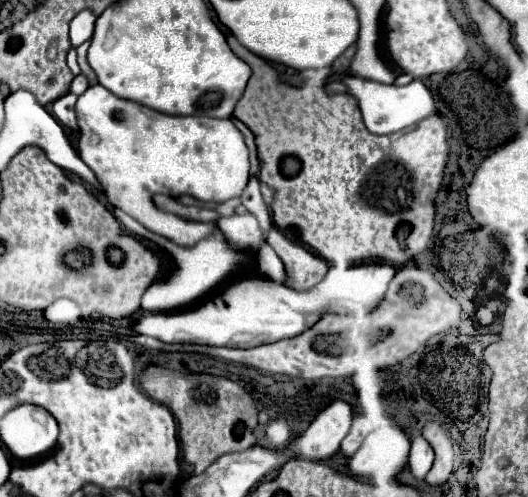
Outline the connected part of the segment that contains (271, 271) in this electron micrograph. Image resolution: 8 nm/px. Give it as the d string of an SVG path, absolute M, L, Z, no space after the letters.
M269 244L261 246L261 250L259 250L257 268L259 268L261 276L265 276L265 278L269 278L273 282L285 284L285 280L287 280L287 270L285 270L281 258L275 254L275 250Z

